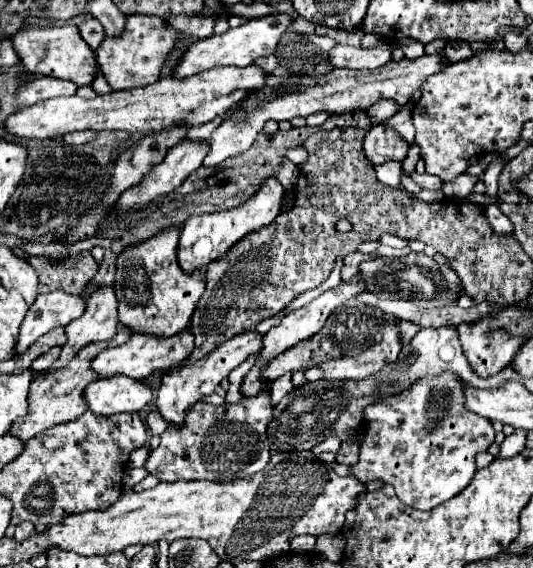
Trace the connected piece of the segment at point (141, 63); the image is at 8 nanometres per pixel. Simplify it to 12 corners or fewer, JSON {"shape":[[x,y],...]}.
{"shape":[[129,16],[99,46],[115,90],[153,84],[181,32]]}

